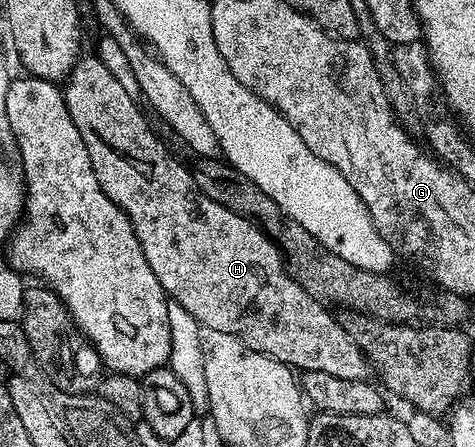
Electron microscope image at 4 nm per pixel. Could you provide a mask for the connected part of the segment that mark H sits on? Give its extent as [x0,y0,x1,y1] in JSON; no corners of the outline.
[63,55,371,380]

